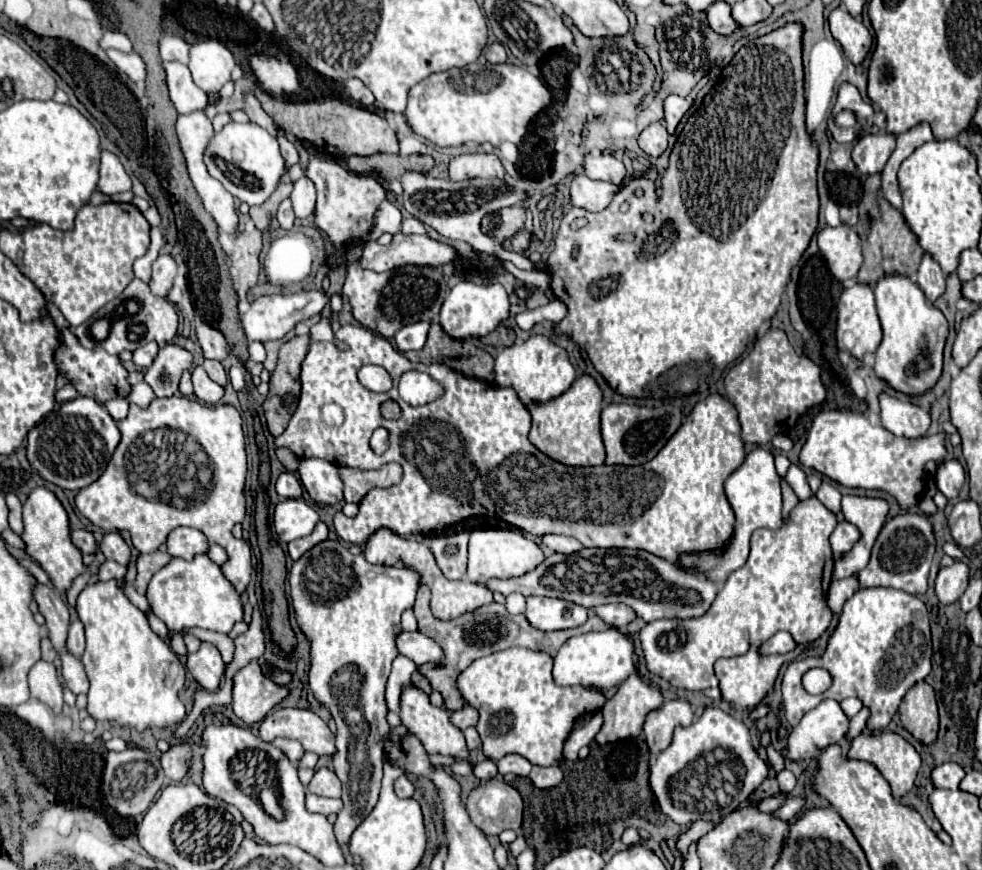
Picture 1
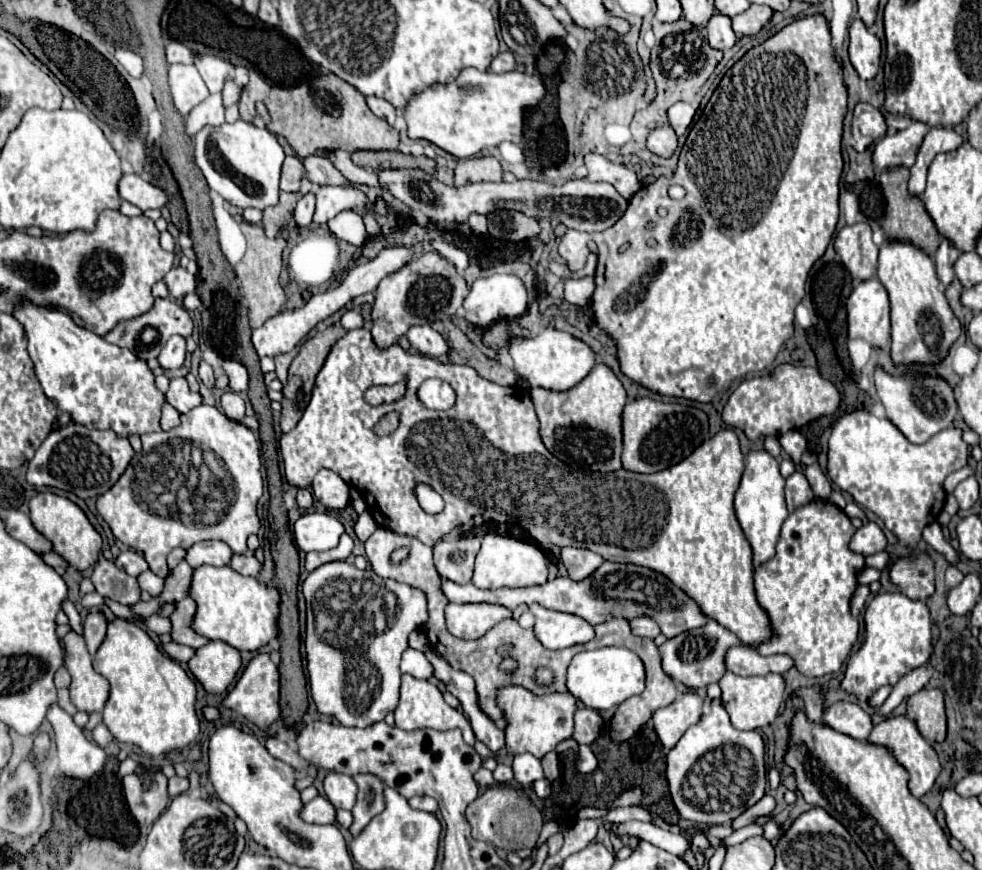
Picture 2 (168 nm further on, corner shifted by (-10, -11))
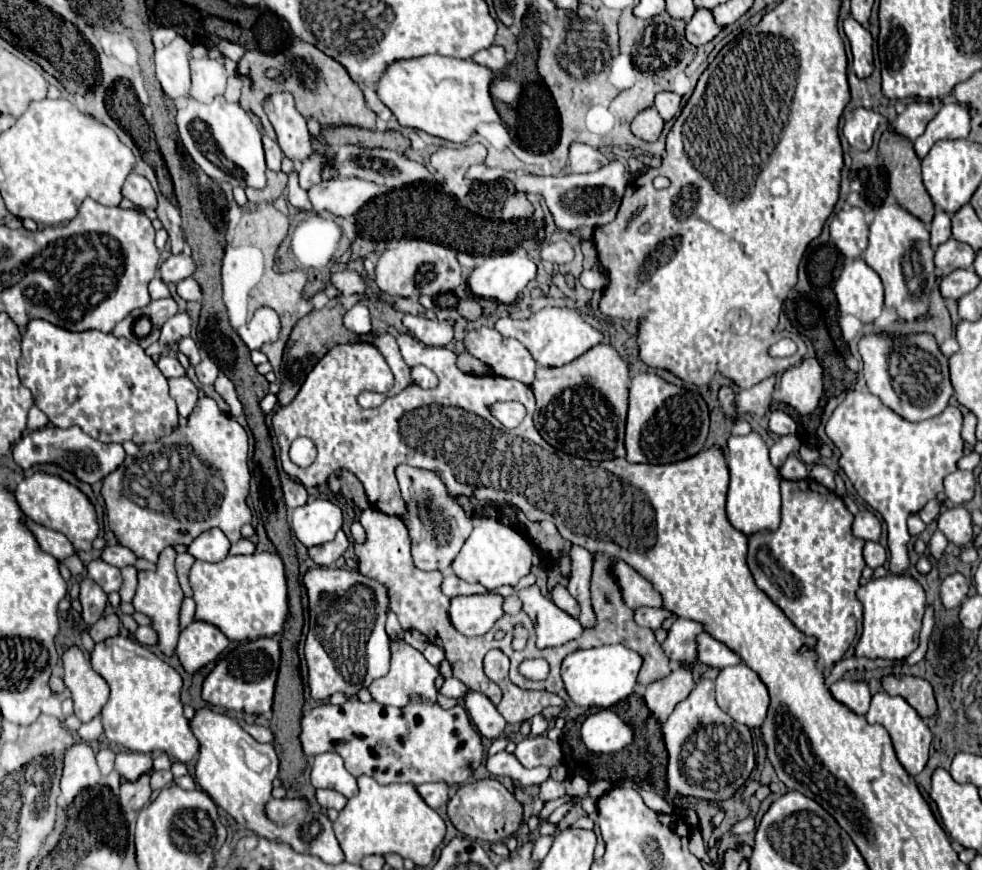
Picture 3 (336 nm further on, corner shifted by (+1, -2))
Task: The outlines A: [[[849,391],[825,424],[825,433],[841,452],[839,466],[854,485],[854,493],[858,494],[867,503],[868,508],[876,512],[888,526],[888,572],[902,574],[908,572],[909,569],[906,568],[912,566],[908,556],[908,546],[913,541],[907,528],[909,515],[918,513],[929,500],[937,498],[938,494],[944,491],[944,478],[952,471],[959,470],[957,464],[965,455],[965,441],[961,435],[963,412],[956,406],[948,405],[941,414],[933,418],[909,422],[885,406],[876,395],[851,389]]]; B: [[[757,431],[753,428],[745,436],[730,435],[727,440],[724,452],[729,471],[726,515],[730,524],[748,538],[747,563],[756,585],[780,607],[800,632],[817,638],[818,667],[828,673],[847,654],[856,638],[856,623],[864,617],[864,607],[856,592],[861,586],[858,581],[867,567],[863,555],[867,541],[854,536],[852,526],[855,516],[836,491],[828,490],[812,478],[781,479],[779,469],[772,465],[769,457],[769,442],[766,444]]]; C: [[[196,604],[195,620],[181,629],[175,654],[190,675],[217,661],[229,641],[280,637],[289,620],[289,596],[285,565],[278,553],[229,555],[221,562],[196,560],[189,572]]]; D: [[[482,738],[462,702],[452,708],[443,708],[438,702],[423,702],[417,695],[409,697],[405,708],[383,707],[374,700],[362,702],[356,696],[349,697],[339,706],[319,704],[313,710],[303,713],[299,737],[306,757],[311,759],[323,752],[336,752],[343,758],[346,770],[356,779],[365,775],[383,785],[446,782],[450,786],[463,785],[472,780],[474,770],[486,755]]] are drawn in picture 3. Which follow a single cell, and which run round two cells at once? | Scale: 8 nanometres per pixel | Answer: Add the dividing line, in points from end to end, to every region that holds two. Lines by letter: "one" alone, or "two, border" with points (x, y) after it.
A: one
B: two, border (781, 479), (779, 483), (780, 521), (777, 527), (775, 529), (760, 529), (746, 536)
C: two, border (195, 619), (213, 623), (229, 640)
D: one

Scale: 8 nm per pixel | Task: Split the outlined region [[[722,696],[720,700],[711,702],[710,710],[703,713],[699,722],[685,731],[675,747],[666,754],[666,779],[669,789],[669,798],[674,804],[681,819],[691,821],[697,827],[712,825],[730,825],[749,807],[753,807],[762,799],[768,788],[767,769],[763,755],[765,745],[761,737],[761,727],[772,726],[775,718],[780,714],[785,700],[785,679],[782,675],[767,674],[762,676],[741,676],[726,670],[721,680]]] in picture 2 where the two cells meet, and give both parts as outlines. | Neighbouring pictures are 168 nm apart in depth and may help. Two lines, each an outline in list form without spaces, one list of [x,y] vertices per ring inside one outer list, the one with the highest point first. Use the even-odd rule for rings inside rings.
[[[726,670],[719,685],[722,691],[721,704],[727,710],[731,723],[741,731],[763,731],[761,727],[767,727],[767,725],[769,729],[780,714],[786,698],[785,679],[778,674],[741,676]]]
[[[713,700],[710,705],[710,710],[665,755],[665,775],[674,808],[682,820],[703,828],[729,826],[733,819],[762,799],[768,788],[763,733],[736,729],[720,700]]]

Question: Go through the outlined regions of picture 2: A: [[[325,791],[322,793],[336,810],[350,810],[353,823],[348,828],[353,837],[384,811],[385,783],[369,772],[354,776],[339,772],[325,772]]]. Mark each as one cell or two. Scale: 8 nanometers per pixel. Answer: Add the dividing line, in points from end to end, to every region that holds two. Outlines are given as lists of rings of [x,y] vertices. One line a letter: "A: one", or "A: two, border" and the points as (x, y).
A: two, border (353, 776), (357, 794), (350, 810)

